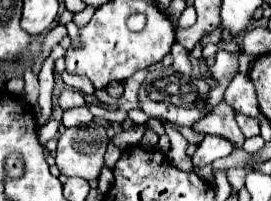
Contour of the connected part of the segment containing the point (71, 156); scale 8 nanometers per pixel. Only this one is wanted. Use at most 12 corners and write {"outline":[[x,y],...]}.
{"outline":[[106,127],[66,129],[56,147],[60,173],[88,181],[104,167]]}

